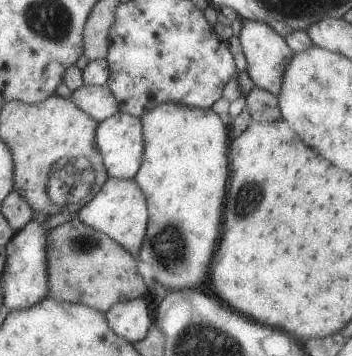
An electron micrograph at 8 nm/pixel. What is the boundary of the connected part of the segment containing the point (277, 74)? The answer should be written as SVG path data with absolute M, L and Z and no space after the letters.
M242 20L242 24L243 28L241 29L239 40L247 58L249 77L253 80L256 87L261 87L261 89L265 89L278 97L281 92L283 73L285 73L285 69L287 69L294 52L285 42L285 38L276 33L275 29L271 28L271 25L261 21L250 20Z

